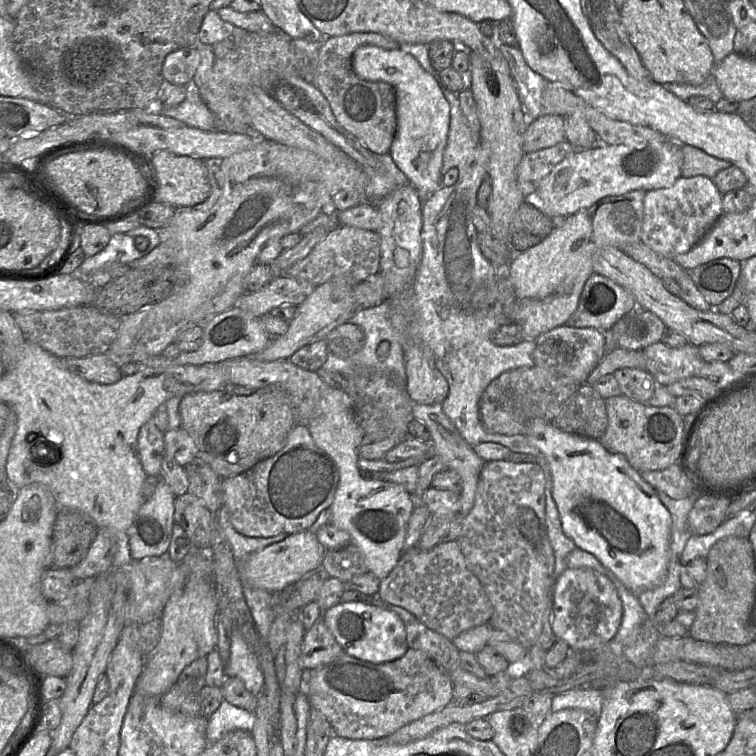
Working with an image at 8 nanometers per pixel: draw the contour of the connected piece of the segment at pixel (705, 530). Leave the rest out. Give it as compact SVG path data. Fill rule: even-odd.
M698 497L688 515L690 533L705 535L713 532L725 520L731 502L724 497Z

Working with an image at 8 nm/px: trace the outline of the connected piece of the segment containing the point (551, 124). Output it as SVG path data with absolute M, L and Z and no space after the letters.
M543 114L530 123L523 141L524 153L531 153L552 147L566 139L565 117L557 114Z

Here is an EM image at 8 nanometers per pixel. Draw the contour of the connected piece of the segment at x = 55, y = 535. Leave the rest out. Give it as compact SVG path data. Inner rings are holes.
M64 508L57 513L52 530L50 568L73 569L88 555L97 527L84 513Z

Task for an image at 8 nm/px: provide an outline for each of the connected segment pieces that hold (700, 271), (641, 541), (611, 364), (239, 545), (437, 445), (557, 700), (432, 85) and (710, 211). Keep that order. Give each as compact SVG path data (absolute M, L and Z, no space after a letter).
M719 258L689 271L698 290L712 308L732 295L742 270L742 263L731 258Z
M535 420L525 434L529 441L537 448L538 453L548 462L553 479L553 498L558 508L562 530L565 535L573 540L577 547L594 555L605 568L611 571L632 592L640 593L643 590L648 590L661 585L667 576L671 516L667 508L659 499L656 490L630 465L624 455L609 451L605 448L600 439L564 432L555 427L551 421L545 420Z
M617 348L605 354L603 359L588 375L585 384L592 386L602 376L613 374L620 368L637 368L648 371L647 365L648 359L642 350Z
M224 504L220 508L217 519L218 524L224 530L225 537L231 547L234 560L237 564L245 560L251 554L265 549L270 544L279 542L286 537L286 534L278 534L267 538L263 537L248 537L240 534L233 527L229 513Z
M414 403L412 412L414 418L422 421L429 428L433 452L441 457L445 468L452 469L461 476L463 488L460 493L460 513L467 516L474 506L479 477L485 461L475 452L474 446L461 436L456 426L444 413L441 404Z
M578 687L555 694L552 698L551 711L579 708L591 712L597 719L602 711L603 702L604 695L600 689Z
M361 46L353 55L353 69L365 80L387 82L394 87L397 130L389 155L419 195L429 197L444 186L441 167L450 123L449 103L438 81L414 56L401 49Z
M705 176L680 177L671 187L647 191L641 240L668 258L688 252L724 214L722 197L713 180Z

